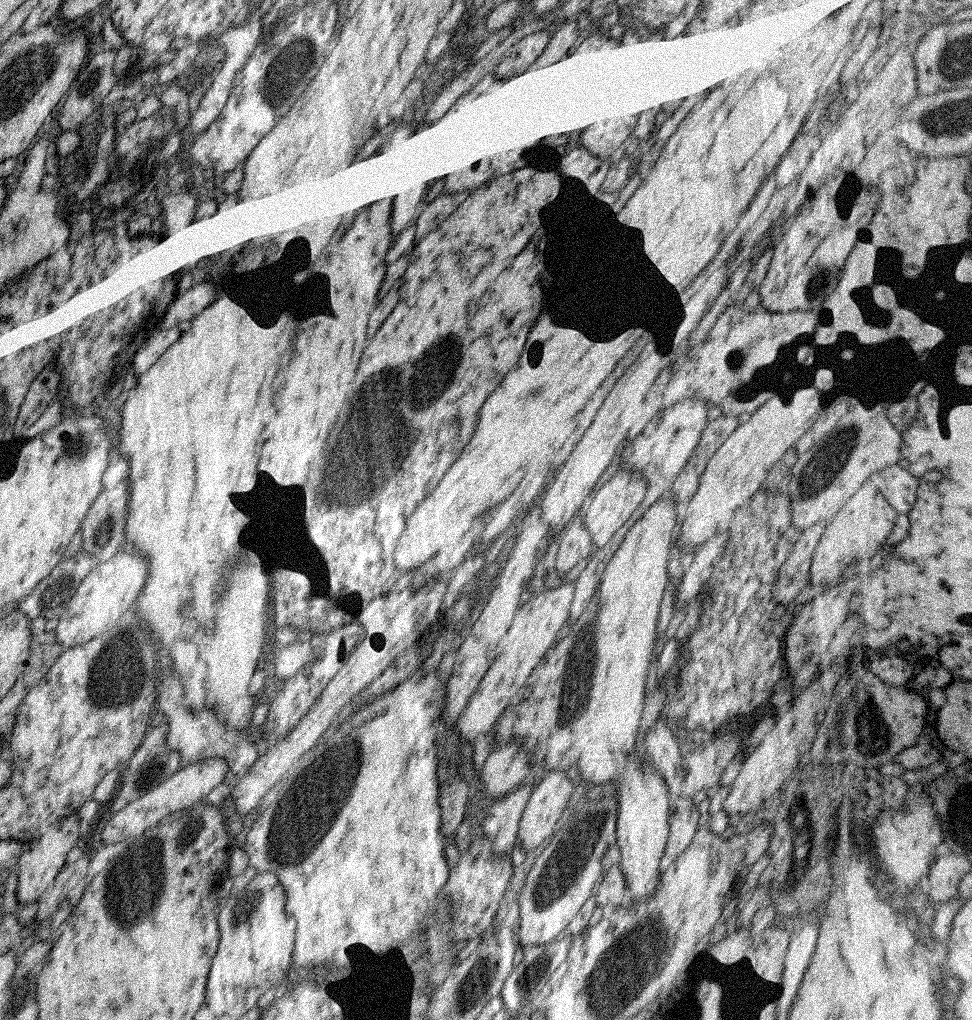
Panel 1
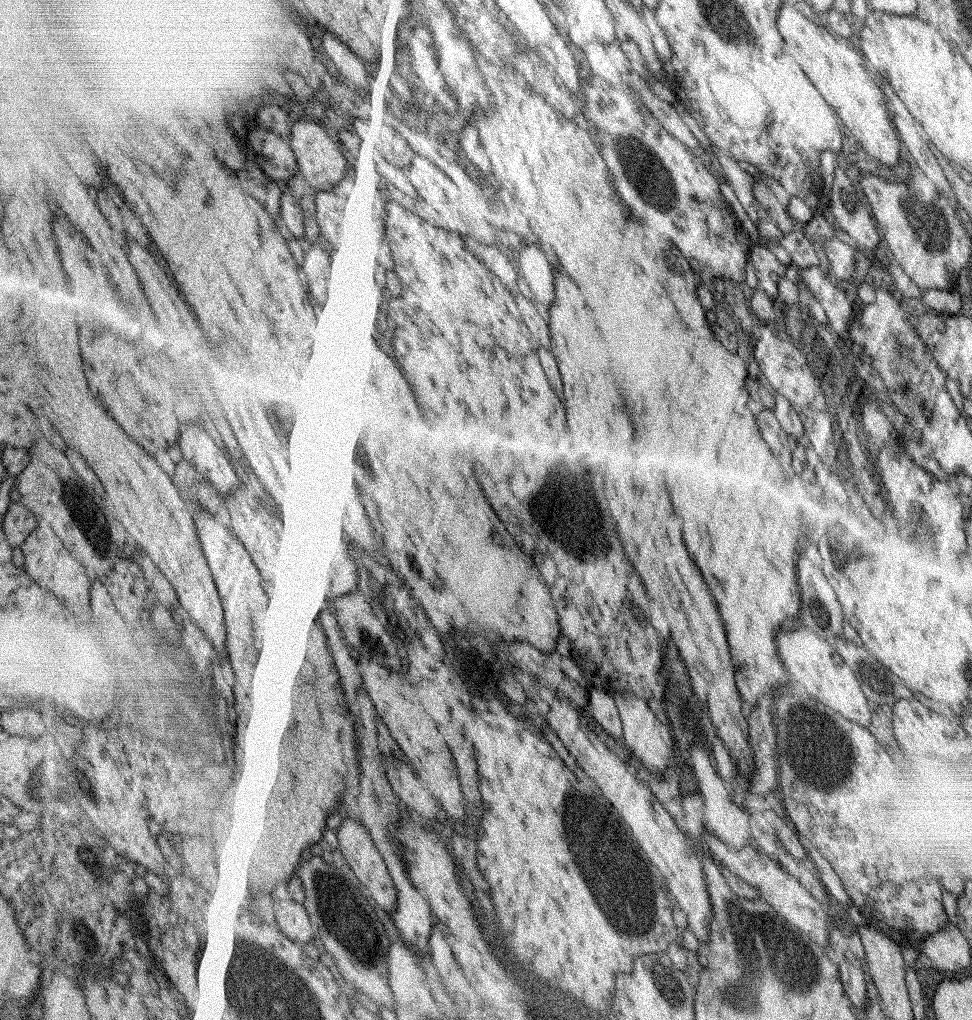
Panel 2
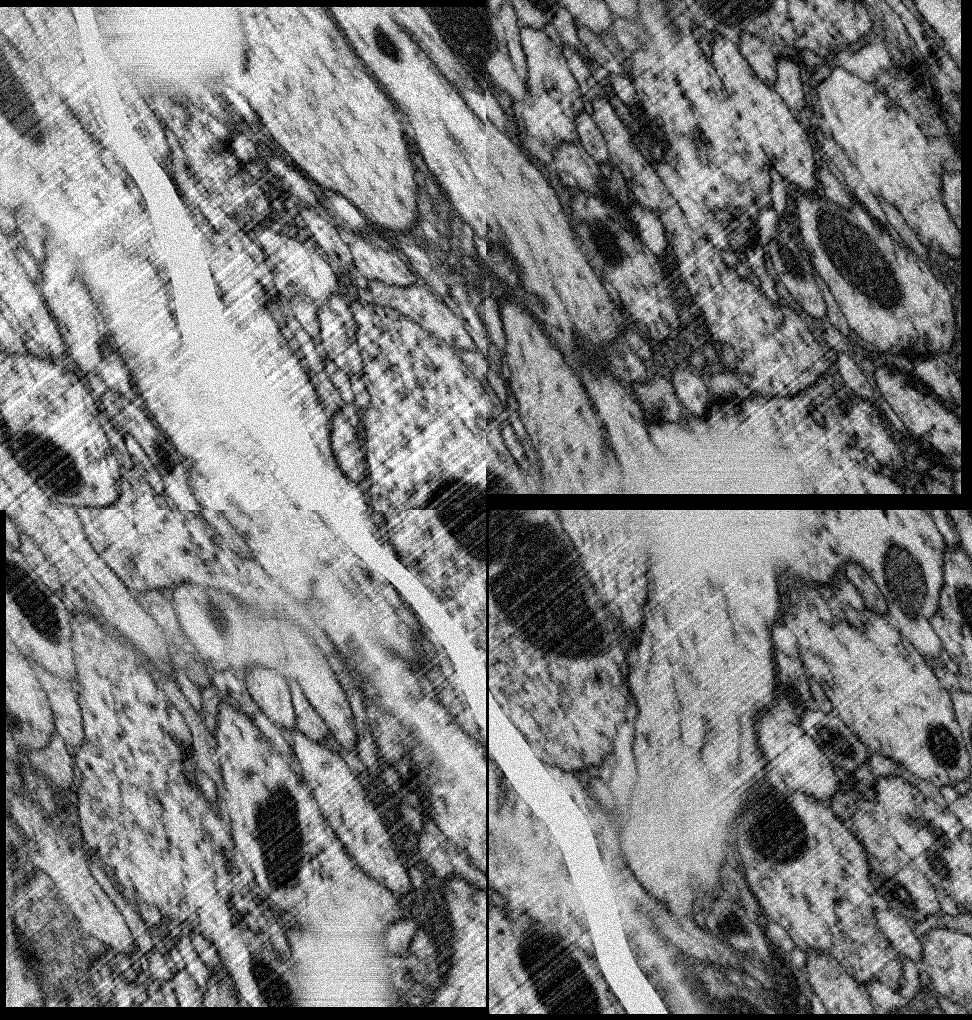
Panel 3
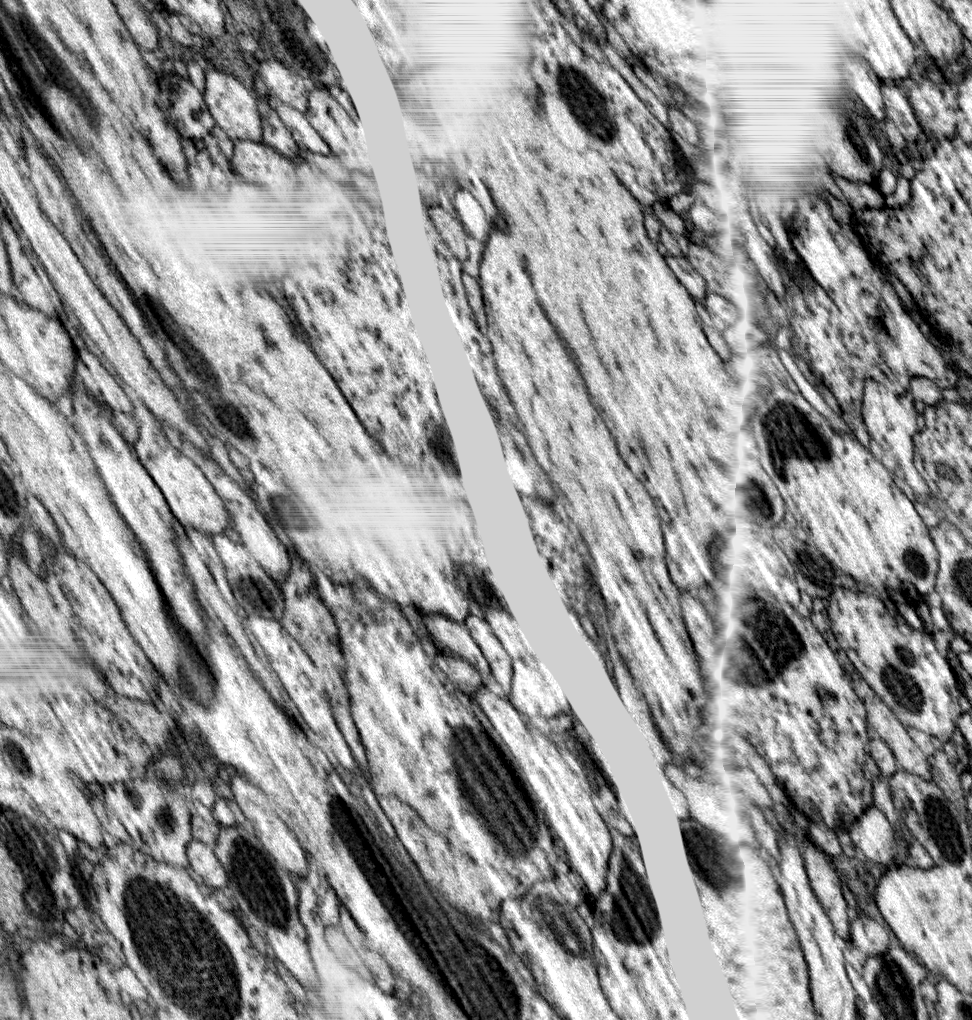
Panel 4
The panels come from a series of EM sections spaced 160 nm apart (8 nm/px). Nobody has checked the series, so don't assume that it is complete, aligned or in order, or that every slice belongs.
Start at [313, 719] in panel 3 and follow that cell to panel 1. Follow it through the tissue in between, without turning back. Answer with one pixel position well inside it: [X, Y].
[575, 545]

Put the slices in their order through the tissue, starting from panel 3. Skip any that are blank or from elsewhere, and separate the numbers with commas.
3, 1, 2, 4

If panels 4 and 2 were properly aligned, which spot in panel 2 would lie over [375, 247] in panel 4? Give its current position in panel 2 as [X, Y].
[465, 293]

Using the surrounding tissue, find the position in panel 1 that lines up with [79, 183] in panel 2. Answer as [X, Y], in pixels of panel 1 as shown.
[835, 138]

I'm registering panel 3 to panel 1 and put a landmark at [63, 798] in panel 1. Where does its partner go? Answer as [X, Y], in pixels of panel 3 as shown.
[819, 937]

